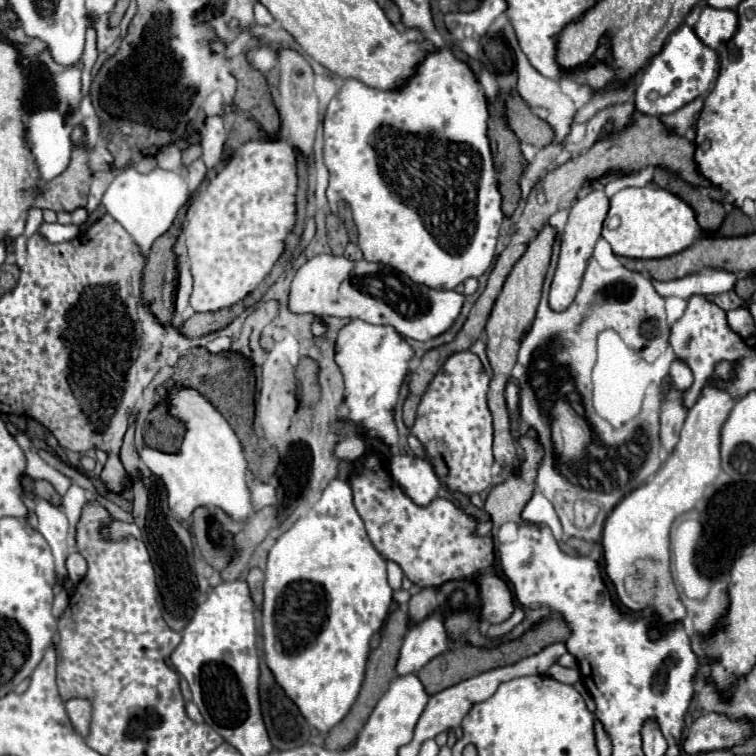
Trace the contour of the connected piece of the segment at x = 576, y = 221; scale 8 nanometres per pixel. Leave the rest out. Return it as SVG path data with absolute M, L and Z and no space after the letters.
M591 189L583 193L575 201L575 205L569 209L569 221L561 233L561 255L559 255L557 271L551 283L551 291L549 291L549 307L553 311L565 311L573 303L577 289L581 285L581 277L585 273L587 261L593 253L597 239L601 237L601 227L603 227L607 211L609 211L609 197L601 189Z

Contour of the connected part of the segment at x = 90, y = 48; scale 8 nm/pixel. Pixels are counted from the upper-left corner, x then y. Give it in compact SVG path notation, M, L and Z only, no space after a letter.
M89 27L89 29L87 29L87 43L85 43L85 51L83 51L81 63L83 63L83 67L89 67L89 71L91 71L95 59L97 59L97 49L95 49L95 31Z

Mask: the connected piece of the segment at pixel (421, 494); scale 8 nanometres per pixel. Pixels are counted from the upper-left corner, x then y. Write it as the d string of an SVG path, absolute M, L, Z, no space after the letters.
M395 455L391 457L391 475L395 483L411 497L417 505L427 505L437 497L441 481L433 473L425 457Z

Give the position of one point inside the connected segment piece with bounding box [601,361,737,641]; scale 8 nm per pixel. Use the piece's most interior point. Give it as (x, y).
(635, 540)

